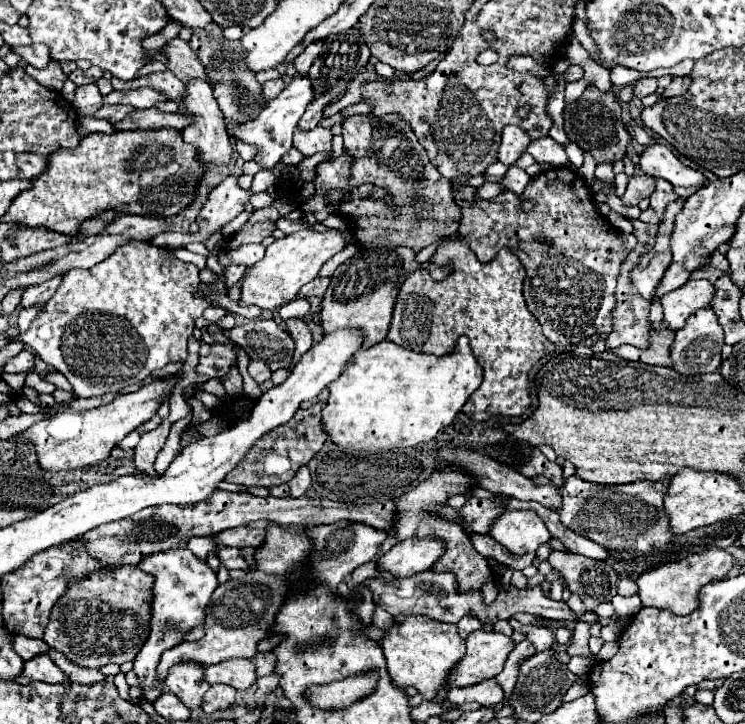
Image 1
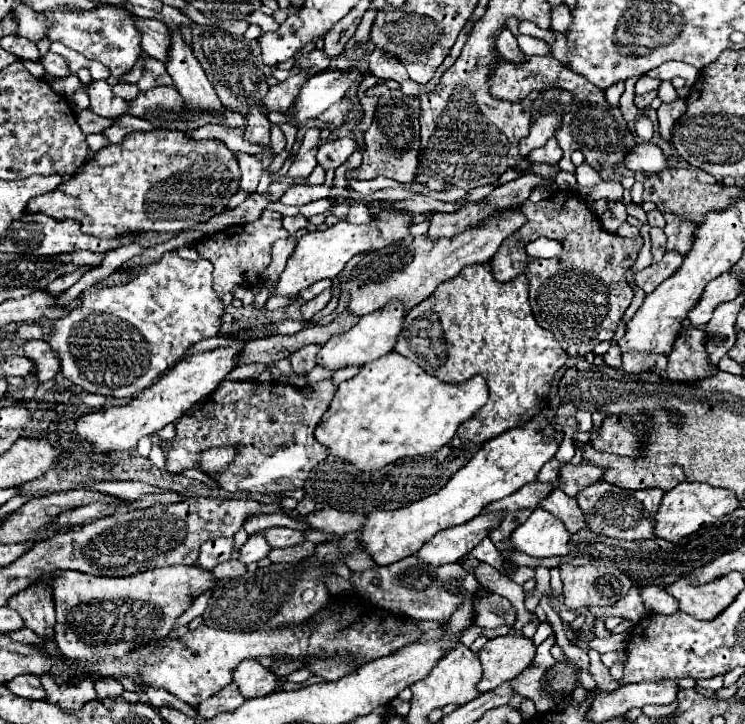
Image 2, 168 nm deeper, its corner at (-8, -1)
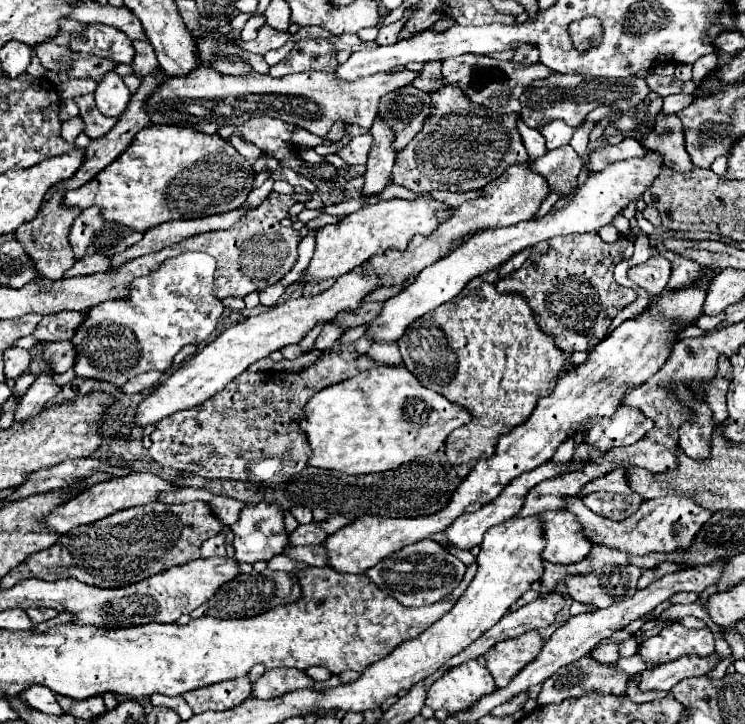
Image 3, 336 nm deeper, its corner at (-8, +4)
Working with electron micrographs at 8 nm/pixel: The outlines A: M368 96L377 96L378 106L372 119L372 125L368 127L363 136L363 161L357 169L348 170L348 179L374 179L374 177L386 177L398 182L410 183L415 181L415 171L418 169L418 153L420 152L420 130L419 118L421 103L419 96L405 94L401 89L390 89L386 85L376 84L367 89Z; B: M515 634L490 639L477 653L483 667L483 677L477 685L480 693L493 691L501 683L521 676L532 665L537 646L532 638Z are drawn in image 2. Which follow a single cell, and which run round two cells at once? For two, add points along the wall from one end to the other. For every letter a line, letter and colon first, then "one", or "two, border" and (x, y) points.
A: one
B: one

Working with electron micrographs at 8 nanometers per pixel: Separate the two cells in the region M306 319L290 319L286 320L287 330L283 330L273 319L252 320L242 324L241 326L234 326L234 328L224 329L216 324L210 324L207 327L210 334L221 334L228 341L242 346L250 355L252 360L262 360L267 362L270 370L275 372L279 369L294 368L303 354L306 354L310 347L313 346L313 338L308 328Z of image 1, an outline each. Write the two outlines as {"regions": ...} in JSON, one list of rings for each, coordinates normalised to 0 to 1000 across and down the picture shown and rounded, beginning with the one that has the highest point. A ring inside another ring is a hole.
{"regions":[[[[341,441],[333,445],[333,448],[329,446],[307,454],[295,453],[295,450],[290,448],[282,448],[278,454],[282,461],[297,461],[301,467],[305,467],[306,471],[313,472],[313,475],[325,478],[336,490],[336,496],[358,500],[365,514],[379,508],[388,510],[396,477],[387,457],[380,456],[366,441]]],[[[389,441],[384,442],[387,461],[389,461],[395,472],[393,494],[388,504],[388,510],[395,508],[407,489],[411,489],[416,479],[420,478],[420,467],[413,453],[411,441]]]]}

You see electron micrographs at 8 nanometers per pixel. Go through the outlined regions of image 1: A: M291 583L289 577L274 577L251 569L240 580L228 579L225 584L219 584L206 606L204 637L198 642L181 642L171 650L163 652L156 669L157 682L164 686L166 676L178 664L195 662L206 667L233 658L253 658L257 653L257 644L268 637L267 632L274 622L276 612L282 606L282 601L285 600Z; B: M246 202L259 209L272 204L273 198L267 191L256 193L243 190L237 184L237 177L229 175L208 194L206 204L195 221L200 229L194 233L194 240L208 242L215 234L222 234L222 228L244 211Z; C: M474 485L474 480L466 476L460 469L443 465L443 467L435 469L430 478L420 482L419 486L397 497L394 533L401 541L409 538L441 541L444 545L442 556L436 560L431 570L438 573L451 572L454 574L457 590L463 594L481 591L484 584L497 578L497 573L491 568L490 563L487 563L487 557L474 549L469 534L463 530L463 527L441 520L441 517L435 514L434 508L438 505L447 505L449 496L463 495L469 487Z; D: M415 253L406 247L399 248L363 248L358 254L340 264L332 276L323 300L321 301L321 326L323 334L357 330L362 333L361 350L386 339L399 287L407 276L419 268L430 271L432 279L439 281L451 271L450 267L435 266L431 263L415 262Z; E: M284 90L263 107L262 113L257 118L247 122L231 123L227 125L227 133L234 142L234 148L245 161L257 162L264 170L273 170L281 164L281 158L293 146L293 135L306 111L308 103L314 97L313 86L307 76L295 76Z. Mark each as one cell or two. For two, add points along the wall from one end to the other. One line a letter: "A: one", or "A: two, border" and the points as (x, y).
A: one
B: one
C: one
D: one
E: two, border (233, 140), (236, 138), (252, 145), (254, 147), (253, 160)

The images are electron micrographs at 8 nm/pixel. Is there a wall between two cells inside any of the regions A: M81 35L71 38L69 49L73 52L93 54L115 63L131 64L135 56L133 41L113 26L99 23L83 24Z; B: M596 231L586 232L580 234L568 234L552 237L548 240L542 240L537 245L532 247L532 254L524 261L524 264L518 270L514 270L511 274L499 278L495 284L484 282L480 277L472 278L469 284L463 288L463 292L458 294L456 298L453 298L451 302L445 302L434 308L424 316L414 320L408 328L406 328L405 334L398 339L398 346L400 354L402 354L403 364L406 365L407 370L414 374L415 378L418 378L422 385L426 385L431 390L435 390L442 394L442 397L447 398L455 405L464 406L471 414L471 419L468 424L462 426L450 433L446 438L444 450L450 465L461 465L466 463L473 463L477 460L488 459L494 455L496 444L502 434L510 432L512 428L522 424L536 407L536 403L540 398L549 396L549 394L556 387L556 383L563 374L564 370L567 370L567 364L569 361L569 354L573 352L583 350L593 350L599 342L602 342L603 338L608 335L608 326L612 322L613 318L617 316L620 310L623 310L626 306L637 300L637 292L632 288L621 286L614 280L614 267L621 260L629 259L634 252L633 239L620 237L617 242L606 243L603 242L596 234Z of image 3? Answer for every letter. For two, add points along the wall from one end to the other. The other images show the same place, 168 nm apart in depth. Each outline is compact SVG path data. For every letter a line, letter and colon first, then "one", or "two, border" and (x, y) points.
A: one
B: two, border (495, 284), (494, 287), (499, 292), (519, 295), (529, 306), (537, 325), (568, 355)

